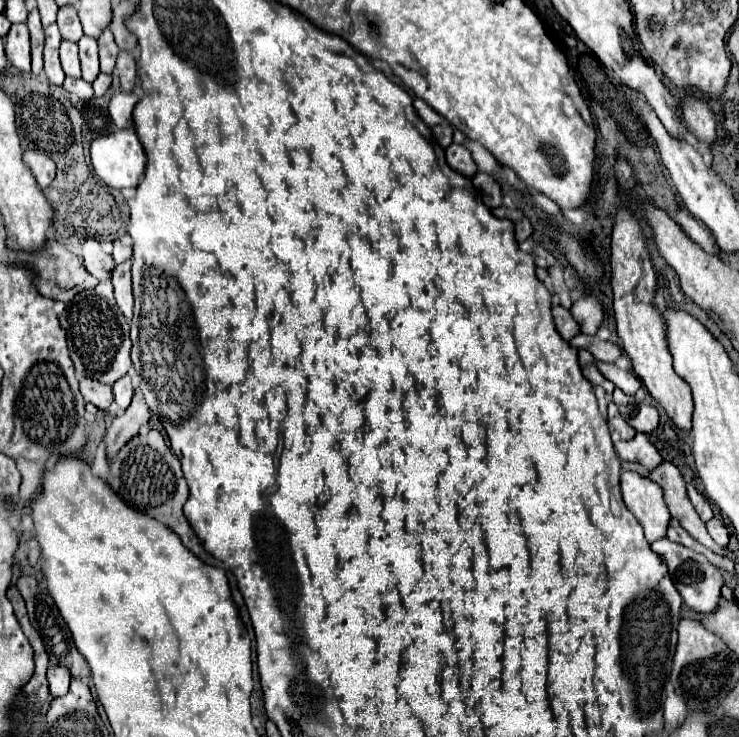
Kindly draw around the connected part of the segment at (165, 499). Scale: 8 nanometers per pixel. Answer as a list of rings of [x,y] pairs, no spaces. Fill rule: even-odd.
[[[143,428],[141,434],[137,434],[137,438],[127,442],[119,450],[117,458],[113,458],[113,462],[111,462],[107,482],[109,482],[111,490],[115,490],[115,494],[123,502],[127,502],[133,510],[149,514],[151,518],[163,522],[181,538],[185,548],[189,548],[199,558],[207,558],[207,556],[203,556],[205,550],[183,514],[183,504],[187,500],[189,488],[183,478],[179,458],[171,452],[171,448],[165,444],[163,436],[155,428]]]

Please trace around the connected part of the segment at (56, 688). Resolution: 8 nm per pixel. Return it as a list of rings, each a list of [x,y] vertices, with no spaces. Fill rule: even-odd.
[[[49,666],[47,670],[49,690],[53,696],[65,696],[71,682],[71,672],[65,666]]]

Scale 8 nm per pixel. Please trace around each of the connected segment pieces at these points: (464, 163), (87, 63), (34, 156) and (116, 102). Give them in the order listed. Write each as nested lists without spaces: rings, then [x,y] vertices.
[[[451,144],[451,146],[445,148],[445,156],[447,156],[449,166],[451,166],[455,172],[459,172],[459,174],[463,174],[463,176],[467,176],[467,178],[473,178],[473,174],[477,172],[477,166],[475,166],[475,162],[473,162],[473,158],[471,158],[471,152],[469,152],[465,146],[461,146],[461,144]]]
[[[83,36],[79,42],[79,58],[81,70],[83,70],[83,80],[93,82],[99,74],[99,58],[97,58],[97,40]]]
[[[27,150],[23,154],[23,162],[29,166],[29,170],[35,176],[41,190],[45,190],[53,182],[53,178],[55,178],[55,162],[49,156],[45,156],[45,154],[37,152],[37,150]]]
[[[117,92],[111,98],[109,114],[119,130],[133,126],[133,108],[139,102],[139,96],[135,92]]]

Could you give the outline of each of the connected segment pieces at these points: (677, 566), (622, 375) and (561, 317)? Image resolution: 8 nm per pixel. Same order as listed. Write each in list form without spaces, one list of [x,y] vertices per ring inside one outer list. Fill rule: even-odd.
[[[661,538],[661,540],[655,540],[651,544],[651,550],[655,554],[661,554],[661,558],[667,562],[669,566],[669,574],[673,578],[673,584],[675,588],[679,590],[683,602],[693,608],[695,612],[701,612],[701,614],[709,614],[717,608],[717,602],[719,602],[719,596],[721,596],[721,586],[723,586],[723,576],[719,574],[717,566],[713,566],[703,554],[697,554],[681,544],[675,544],[675,542],[669,542],[667,538]]]
[[[597,362],[597,368],[599,368],[599,372],[601,372],[607,380],[611,380],[611,382],[613,382],[617,388],[621,388],[625,394],[635,394],[635,392],[639,390],[639,386],[641,386],[639,378],[637,378],[633,372],[625,372],[625,370],[617,368],[615,364]]]
[[[557,302],[553,304],[553,320],[555,320],[555,328],[563,340],[569,342],[575,334],[579,334],[579,324],[573,320],[571,312],[561,308]]]

